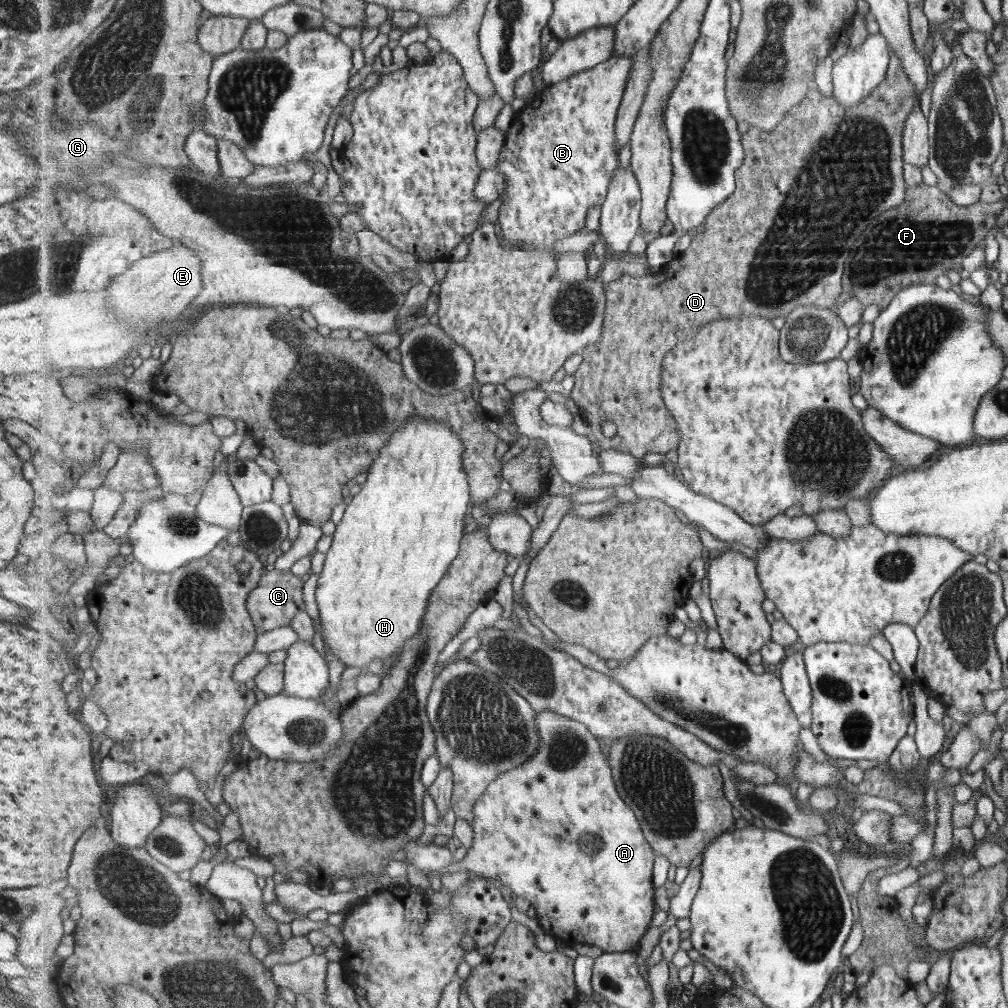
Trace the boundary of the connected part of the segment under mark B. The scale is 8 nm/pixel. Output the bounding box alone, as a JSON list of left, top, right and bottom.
[497,56,634,251]

